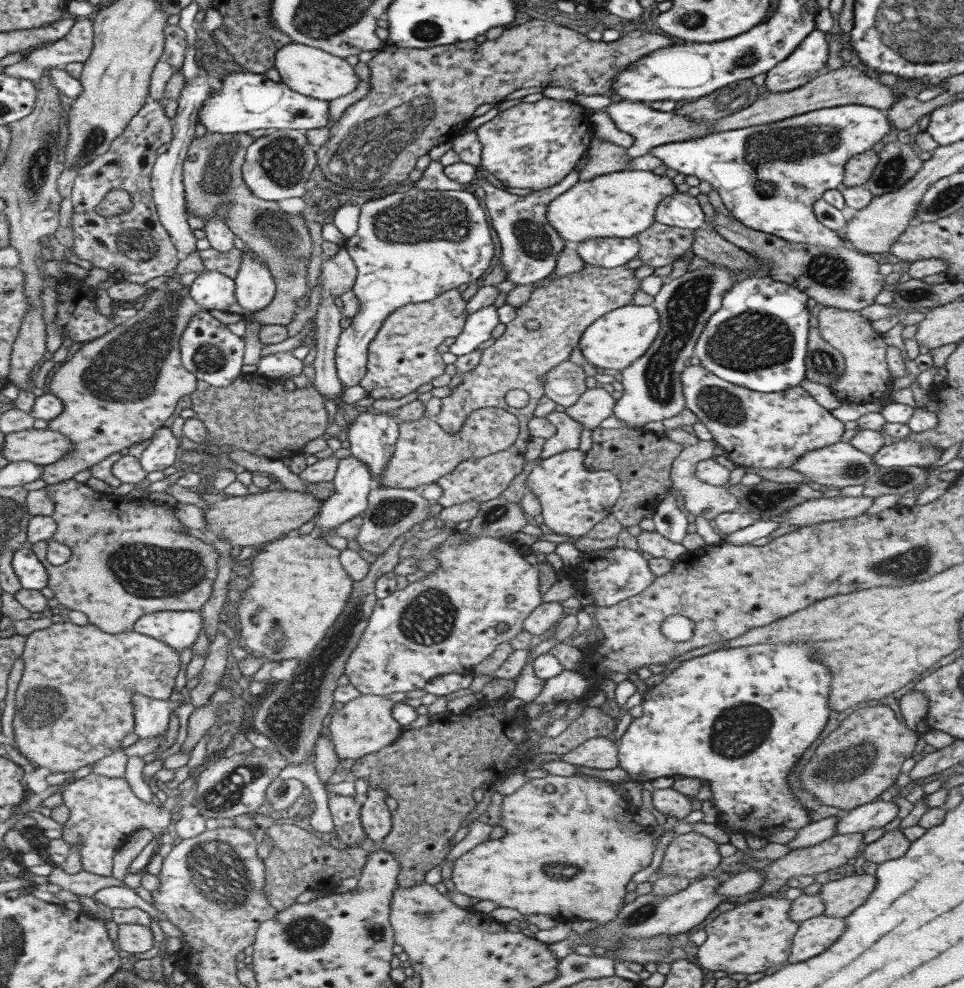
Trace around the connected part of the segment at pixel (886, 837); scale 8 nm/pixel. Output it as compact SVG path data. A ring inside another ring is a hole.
M900 828L884 833L883 836L872 843L868 843L864 850L864 858L876 864L902 858L912 841L900 831Z

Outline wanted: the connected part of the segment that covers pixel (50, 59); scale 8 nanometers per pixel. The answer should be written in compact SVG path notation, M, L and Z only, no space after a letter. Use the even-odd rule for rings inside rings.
M76 19L68 34L60 40L38 46L22 58L39 68L65 66L69 62L87 62L93 48L93 21Z

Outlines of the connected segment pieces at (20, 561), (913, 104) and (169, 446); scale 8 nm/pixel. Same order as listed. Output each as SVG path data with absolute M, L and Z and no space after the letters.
M24 547L16 550L11 563L22 588L40 591L48 586L46 567L32 549Z
M900 94L898 102L886 113L896 129L905 131L914 126L922 116L929 114L934 109L930 105L934 104L933 100L922 102L914 94Z
M170 427L156 430L149 440L150 444L138 456L144 470L149 473L173 466L176 462L176 450L180 442L172 435Z

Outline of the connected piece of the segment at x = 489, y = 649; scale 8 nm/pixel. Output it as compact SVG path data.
M455 529L455 532L448 536L448 539L439 544L440 549L436 551L433 557L438 560L438 568L431 571L425 578L422 578L408 585L401 590L393 592L389 597L378 599L369 619L369 624L362 634L359 644L350 656L346 663L345 674L350 679L350 684L354 685L362 695L386 696L397 694L398 692L409 693L414 690L425 689L426 684L446 674L469 674L474 670L480 662L489 658L502 642L510 641L523 630L524 620L534 611L540 604L543 603L543 597L538 591L538 568L531 565L524 559L522 550L516 544L513 544L508 539L499 539L490 537L490 535L482 535L472 539L462 539L460 532Z

